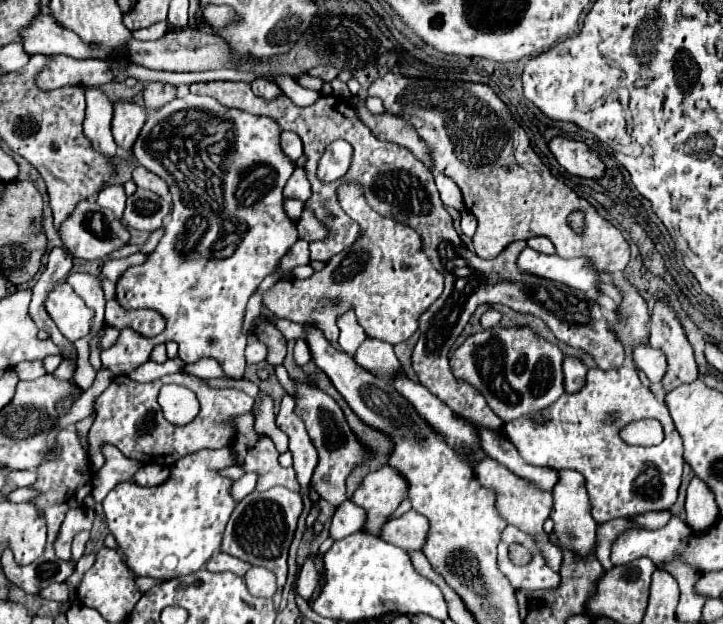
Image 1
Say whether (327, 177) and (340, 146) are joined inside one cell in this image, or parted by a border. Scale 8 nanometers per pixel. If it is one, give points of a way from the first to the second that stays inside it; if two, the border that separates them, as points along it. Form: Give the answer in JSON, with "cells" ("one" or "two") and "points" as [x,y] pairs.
{"cells":"one","points":[[340,170]]}

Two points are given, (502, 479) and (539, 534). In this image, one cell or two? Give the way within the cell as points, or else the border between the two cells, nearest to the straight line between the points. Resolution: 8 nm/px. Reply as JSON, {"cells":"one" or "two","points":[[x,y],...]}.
{"cells":"one","points":[[529,508]]}

